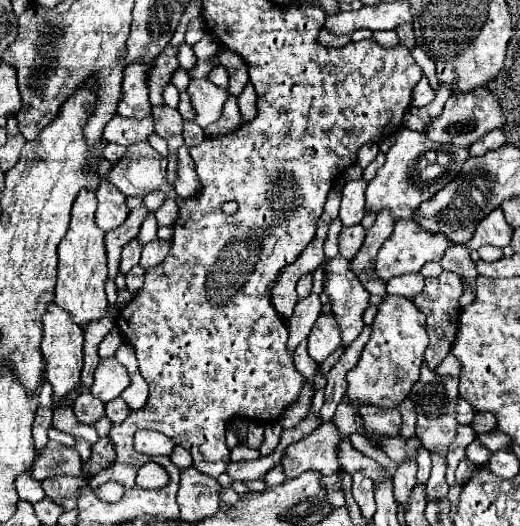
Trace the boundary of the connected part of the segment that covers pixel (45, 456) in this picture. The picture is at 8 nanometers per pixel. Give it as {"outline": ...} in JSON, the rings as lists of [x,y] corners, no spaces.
{"outline":[[[50,440],[46,444],[46,448],[36,456],[32,470],[30,470],[30,476],[34,480],[42,480],[42,478],[48,478],[48,476],[82,476],[82,460],[80,460],[80,456],[74,448],[64,448],[62,444]]]}

